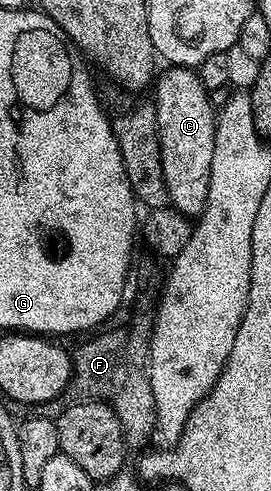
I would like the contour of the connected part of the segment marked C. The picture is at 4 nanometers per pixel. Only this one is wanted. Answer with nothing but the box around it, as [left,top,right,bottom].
[155,66,217,216]

